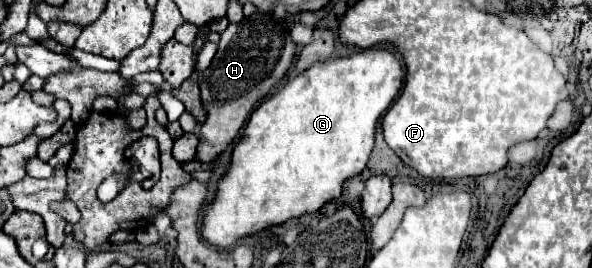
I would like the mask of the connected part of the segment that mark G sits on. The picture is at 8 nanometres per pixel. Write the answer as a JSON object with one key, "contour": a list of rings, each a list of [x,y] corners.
{"contour":[[[379,46],[359,50],[347,58],[317,62],[289,80],[277,94],[265,98],[251,114],[239,144],[233,148],[231,164],[217,182],[213,202],[203,206],[201,236],[205,242],[217,248],[229,248],[247,236],[301,218],[303,214],[313,214],[321,210],[323,204],[337,200],[343,192],[343,182],[365,168],[373,150],[377,120],[401,90],[403,76],[405,70],[397,54]]]}

